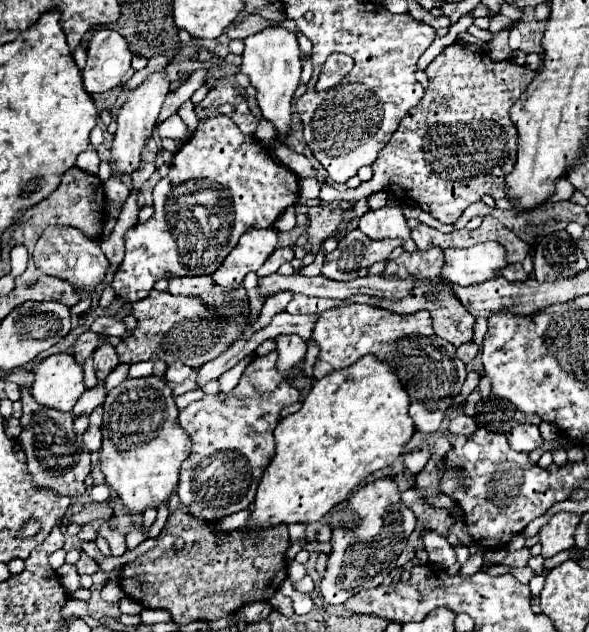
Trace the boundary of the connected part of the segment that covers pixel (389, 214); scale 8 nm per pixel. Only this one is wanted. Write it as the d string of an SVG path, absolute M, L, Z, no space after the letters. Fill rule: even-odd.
M398 204L382 206L378 210L368 210L358 220L358 228L372 240L380 240L380 238L406 240L406 238L410 238L410 226Z

